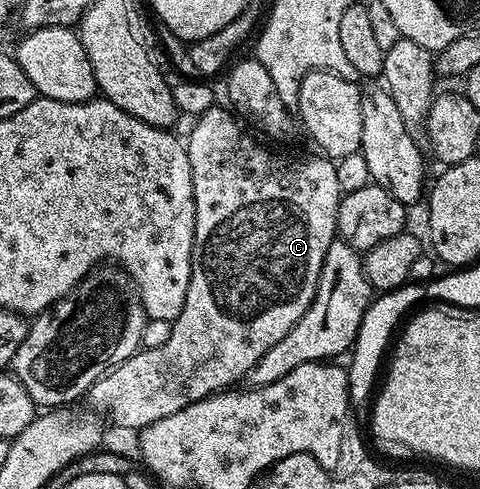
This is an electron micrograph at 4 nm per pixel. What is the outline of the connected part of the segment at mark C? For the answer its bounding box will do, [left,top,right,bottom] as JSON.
[87,106,341,430]

